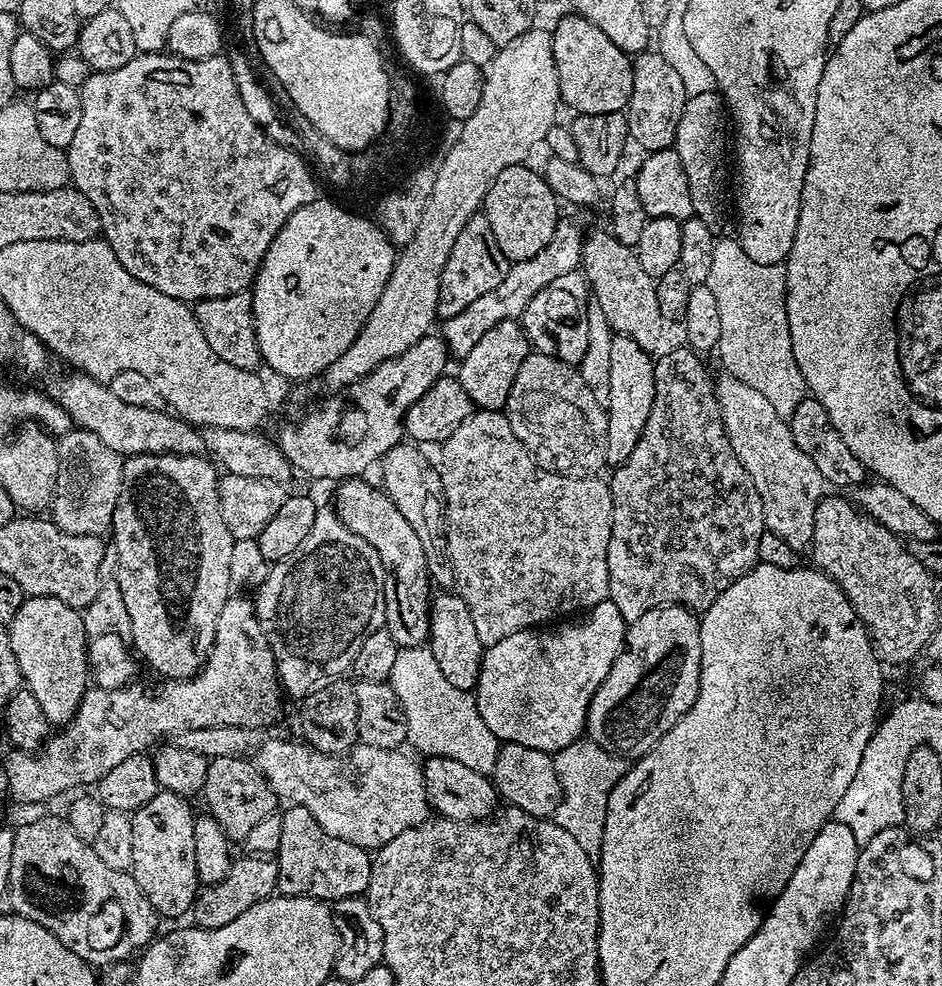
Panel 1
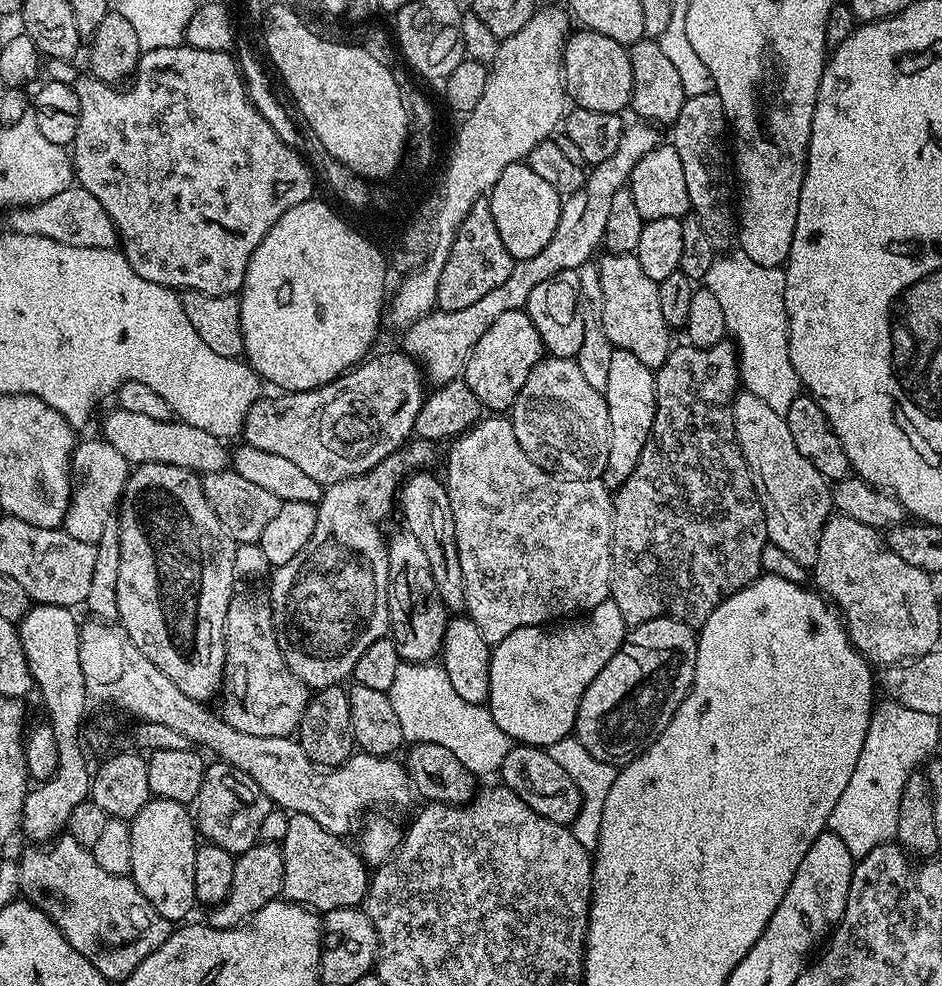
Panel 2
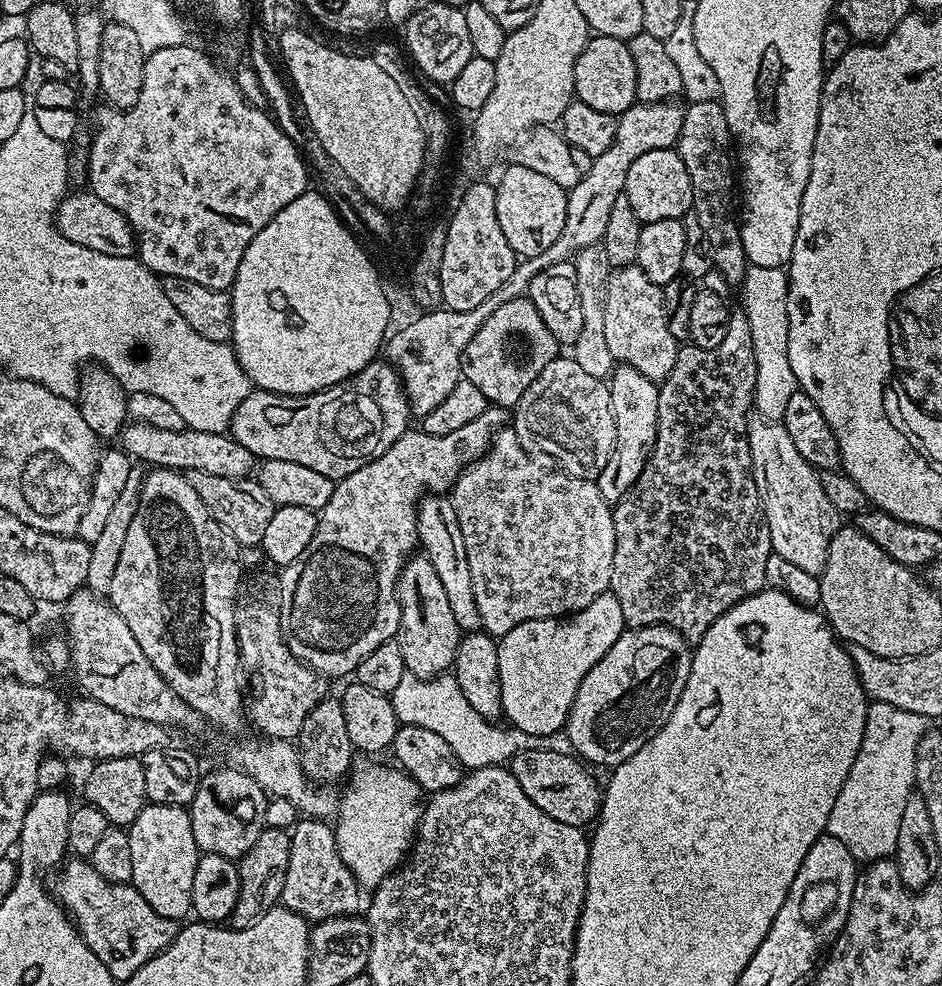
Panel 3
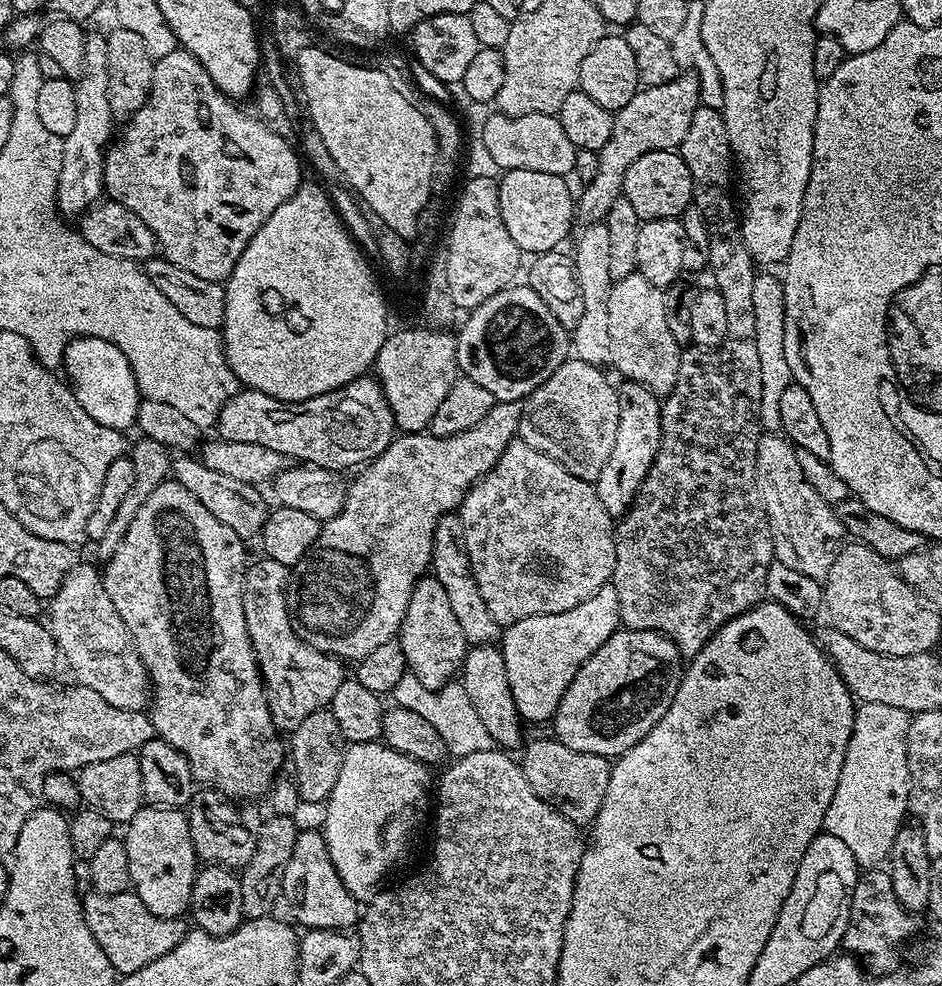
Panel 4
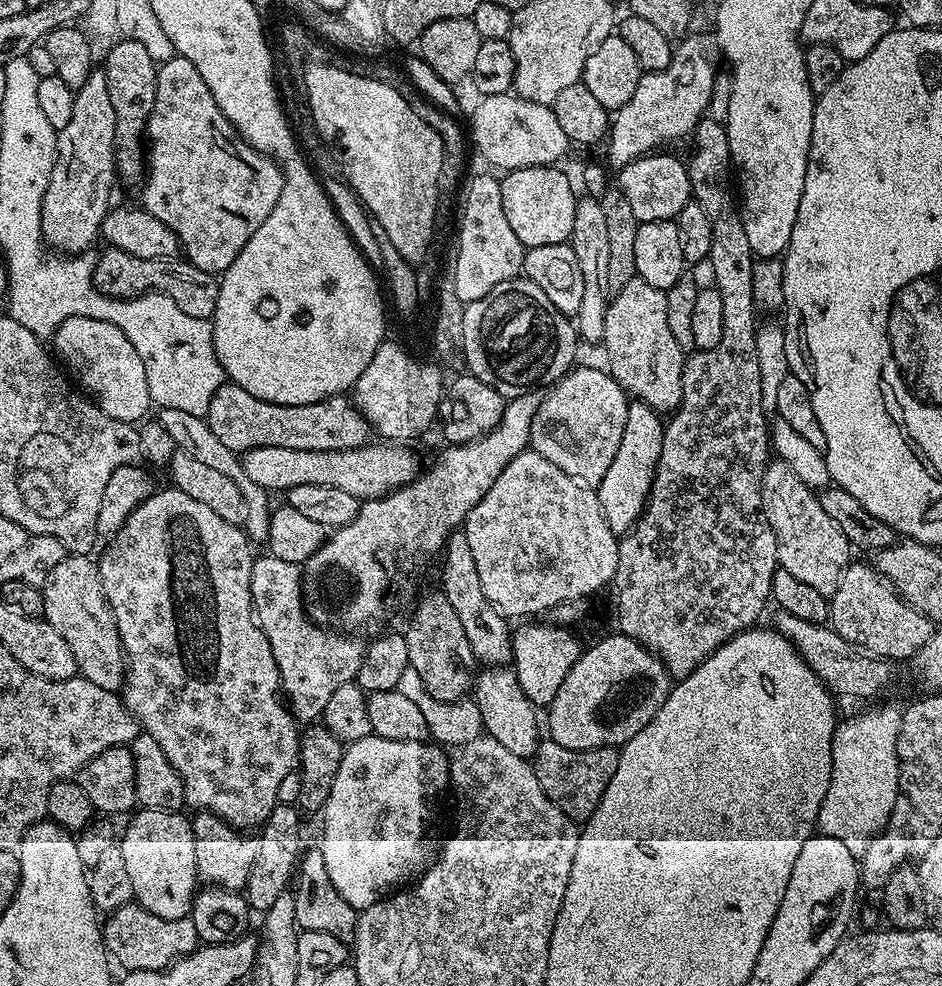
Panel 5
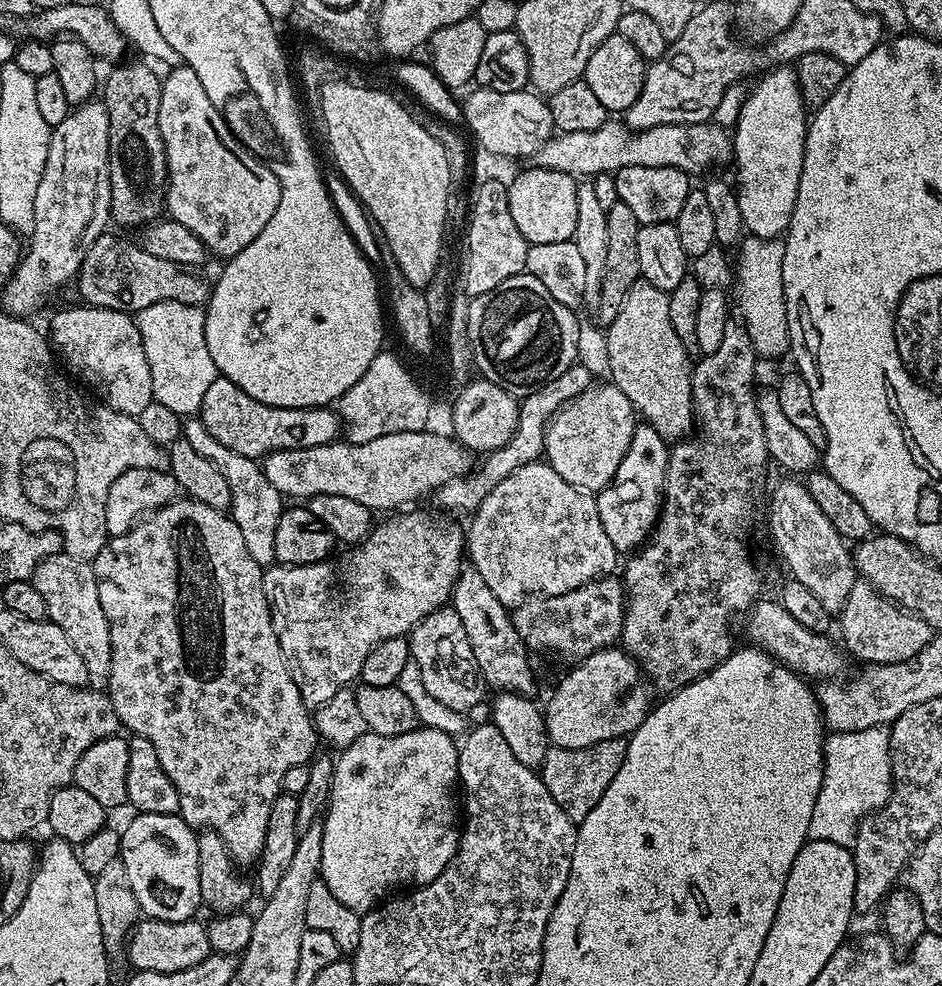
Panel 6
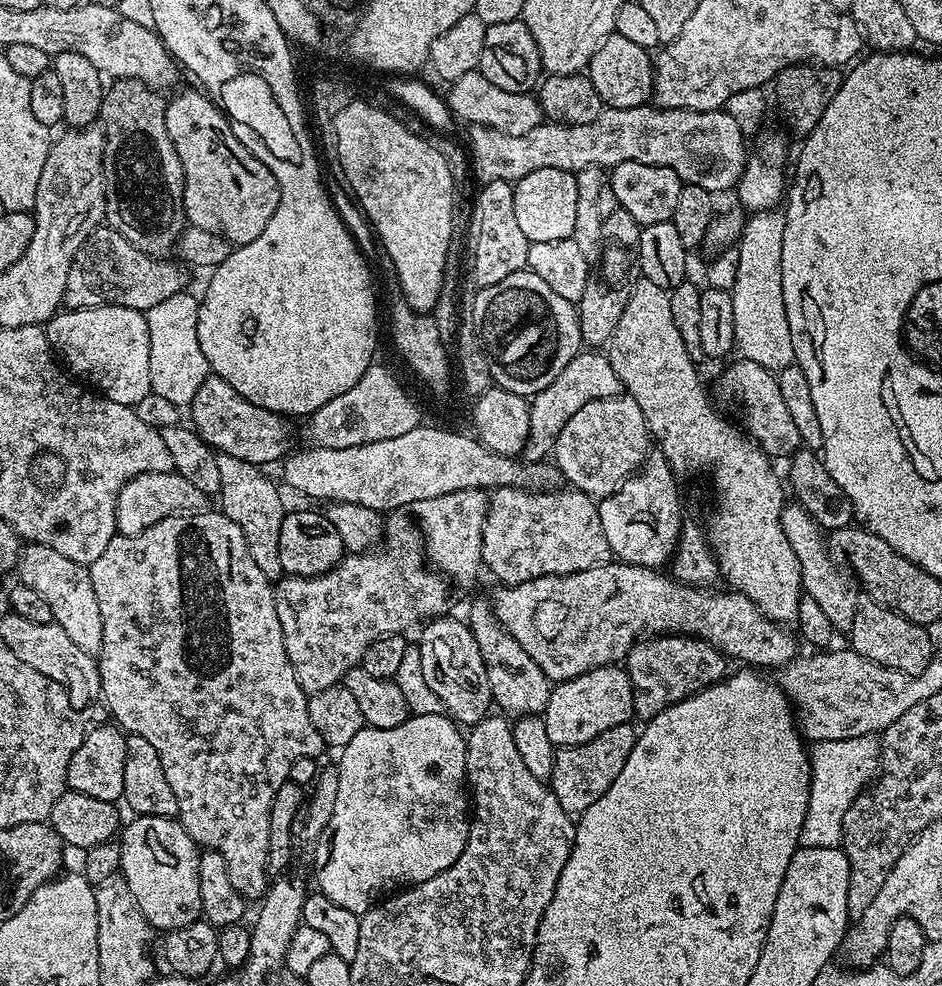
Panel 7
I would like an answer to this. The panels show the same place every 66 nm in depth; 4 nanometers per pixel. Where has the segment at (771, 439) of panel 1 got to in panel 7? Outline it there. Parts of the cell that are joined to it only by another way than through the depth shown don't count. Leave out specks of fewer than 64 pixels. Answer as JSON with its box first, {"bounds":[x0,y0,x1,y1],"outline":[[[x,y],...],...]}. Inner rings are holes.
{"bounds":[780,502,862,633],"outline":[[[795,502],[785,503],[780,521],[786,538],[790,538],[794,555],[798,557],[803,591],[810,598],[814,598],[814,602],[818,602],[818,607],[825,612],[826,618],[830,618],[830,626],[837,633],[851,633],[854,626],[854,614],[862,603],[862,596],[857,585],[842,571],[841,565],[832,559],[832,555],[828,552],[825,533],[820,525],[801,504]]]}

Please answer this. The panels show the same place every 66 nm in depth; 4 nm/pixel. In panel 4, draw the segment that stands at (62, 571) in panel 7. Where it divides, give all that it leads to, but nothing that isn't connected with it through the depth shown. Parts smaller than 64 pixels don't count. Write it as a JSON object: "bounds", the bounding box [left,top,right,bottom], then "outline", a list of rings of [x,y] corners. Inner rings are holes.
{"bounds":[46,562,150,712],"outline":[[[84,562],[77,563],[74,570],[70,570],[70,574],[66,574],[66,578],[62,582],[62,586],[54,593],[50,598],[49,606],[46,608],[46,616],[48,612],[47,623],[50,625],[50,631],[53,638],[56,640],[56,646],[59,655],[68,663],[68,668],[73,672],[75,683],[86,686],[90,690],[96,691],[98,694],[102,694],[102,698],[106,698],[106,702],[110,702],[110,706],[118,706],[122,710],[134,710],[135,712],[145,711],[150,704],[150,681],[148,679],[148,671],[146,666],[140,661],[139,654],[136,653],[136,647],[134,642],[130,638],[130,630],[126,630],[126,622],[122,622],[122,614],[118,614],[118,610],[114,610],[114,602],[110,602],[110,594],[106,594],[106,586],[104,585],[104,578],[99,567],[95,568],[92,564],[84,564]]]}

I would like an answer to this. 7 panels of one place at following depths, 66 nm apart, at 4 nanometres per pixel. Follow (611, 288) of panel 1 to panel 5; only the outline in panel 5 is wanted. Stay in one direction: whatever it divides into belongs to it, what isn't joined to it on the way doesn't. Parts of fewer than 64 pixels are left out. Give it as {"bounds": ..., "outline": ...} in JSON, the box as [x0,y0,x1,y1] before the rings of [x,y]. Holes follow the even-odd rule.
{"bounds":[602,275,686,414],"outline":[[[638,275],[630,282],[626,282],[626,286],[622,286],[622,290],[608,301],[602,347],[608,351],[608,360],[612,363],[610,375],[623,386],[631,399],[646,402],[646,406],[661,414],[671,413],[680,407],[682,370],[686,353],[680,349],[678,342],[674,342],[674,333],[666,323],[665,289],[650,286],[650,282],[646,282]]]}

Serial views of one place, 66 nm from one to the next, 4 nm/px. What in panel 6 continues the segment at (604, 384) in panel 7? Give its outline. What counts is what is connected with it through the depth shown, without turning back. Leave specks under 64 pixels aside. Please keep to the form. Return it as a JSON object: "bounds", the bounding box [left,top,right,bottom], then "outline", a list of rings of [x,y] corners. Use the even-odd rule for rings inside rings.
{"bounds":[434,362,593,514],"outline":[[[577,362],[566,370],[566,374],[558,374],[558,378],[554,378],[554,382],[546,382],[542,387],[529,392],[519,401],[520,417],[510,442],[506,442],[506,446],[487,453],[481,459],[484,461],[481,464],[479,461],[478,467],[471,474],[459,476],[456,480],[446,482],[446,486],[437,488],[434,499],[448,512],[465,512],[465,514],[475,512],[477,506],[486,498],[486,494],[490,494],[490,490],[494,490],[494,486],[498,486],[498,482],[502,482],[502,478],[510,478],[510,474],[514,474],[514,470],[527,464],[537,463],[544,456],[544,435],[548,432],[548,421],[565,404],[578,398],[578,394],[593,387],[593,384],[591,370],[583,362]]]}

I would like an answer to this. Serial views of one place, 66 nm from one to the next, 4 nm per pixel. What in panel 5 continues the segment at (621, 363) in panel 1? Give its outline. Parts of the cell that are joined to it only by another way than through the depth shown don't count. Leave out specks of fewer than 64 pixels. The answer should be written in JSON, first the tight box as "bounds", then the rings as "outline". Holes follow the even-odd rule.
{"bounds":[598,399,664,534],"outline":[[[629,399],[622,443],[618,445],[618,454],[614,454],[614,462],[610,462],[610,470],[606,470],[606,478],[602,478],[598,486],[602,514],[606,514],[606,522],[614,533],[626,534],[644,513],[648,496],[652,493],[652,479],[656,474],[658,458],[662,454],[664,426],[661,413],[646,406],[646,402]]]}

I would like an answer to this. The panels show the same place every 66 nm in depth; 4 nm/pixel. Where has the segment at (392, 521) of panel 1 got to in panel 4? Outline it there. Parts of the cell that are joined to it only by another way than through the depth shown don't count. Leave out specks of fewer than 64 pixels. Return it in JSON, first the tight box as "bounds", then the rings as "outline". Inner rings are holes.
{"bounds":[398,574,470,692],"outline":[[[425,574],[414,586],[410,594],[410,606],[406,606],[406,618],[402,618],[398,639],[402,654],[406,654],[410,675],[418,678],[418,682],[422,682],[426,690],[437,692],[461,675],[464,656],[470,645],[462,634],[462,626],[458,626],[458,617],[450,607],[446,589],[436,576]]]}

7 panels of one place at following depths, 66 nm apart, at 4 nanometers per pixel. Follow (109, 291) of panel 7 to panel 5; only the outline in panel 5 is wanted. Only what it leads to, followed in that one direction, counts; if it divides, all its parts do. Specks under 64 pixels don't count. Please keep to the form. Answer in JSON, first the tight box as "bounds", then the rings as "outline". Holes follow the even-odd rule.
{"bounds":[92,247,220,320],"outline":[[[113,247],[104,251],[108,252],[95,257],[96,269],[92,275],[96,289],[103,296],[131,298],[145,292],[163,292],[164,295],[174,298],[176,305],[182,310],[186,310],[186,314],[190,314],[190,318],[211,320],[214,310],[218,306],[218,294],[220,293],[220,286],[215,275],[205,275],[203,277],[204,284],[199,284],[195,280],[195,278],[197,279],[195,275],[192,275],[193,277],[183,276],[182,273],[168,268],[172,266],[169,266],[165,261],[134,258],[130,254]]]}

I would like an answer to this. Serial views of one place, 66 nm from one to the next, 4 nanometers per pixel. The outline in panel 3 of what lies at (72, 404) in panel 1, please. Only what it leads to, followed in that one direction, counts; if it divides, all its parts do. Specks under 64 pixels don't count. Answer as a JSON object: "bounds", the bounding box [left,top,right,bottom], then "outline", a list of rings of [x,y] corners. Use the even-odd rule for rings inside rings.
{"bounds":[118,422,254,480],"outline":[[[128,422],[124,424],[122,431],[119,433],[118,440],[119,442],[121,441],[124,443],[121,444],[123,451],[127,452],[128,455],[132,457],[133,461],[144,462],[140,460],[146,460],[149,463],[147,465],[150,465],[152,468],[174,468],[185,474],[193,472],[194,470],[202,470],[206,474],[218,474],[218,478],[234,478],[235,480],[245,479],[245,477],[247,477],[254,468],[254,457],[250,454],[250,450],[246,450],[246,446],[238,446],[238,442],[234,439],[233,436],[223,432],[203,432],[202,430],[194,430],[193,428],[187,426],[180,430],[162,430],[148,424]]]}

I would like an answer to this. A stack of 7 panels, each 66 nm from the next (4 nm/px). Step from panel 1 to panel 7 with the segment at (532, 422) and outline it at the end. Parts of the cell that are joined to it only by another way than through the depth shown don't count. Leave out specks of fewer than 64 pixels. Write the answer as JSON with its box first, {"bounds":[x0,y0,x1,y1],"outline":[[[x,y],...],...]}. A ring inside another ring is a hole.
{"bounds":[554,394,649,498],"outline":[[[621,394],[609,400],[586,402],[586,406],[562,426],[556,435],[554,463],[560,469],[561,477],[569,480],[575,491],[603,498],[612,495],[625,478],[639,469],[649,451],[646,418],[642,410],[638,410],[638,402]]]}

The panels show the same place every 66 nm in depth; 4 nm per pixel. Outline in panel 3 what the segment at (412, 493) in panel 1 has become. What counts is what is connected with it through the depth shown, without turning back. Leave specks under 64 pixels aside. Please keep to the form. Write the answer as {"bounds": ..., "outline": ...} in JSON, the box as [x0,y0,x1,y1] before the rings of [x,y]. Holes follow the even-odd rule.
{"bounds":[417,495,481,633],"outline":[[[425,495],[417,509],[417,535],[423,555],[427,556],[430,566],[438,570],[438,579],[446,589],[450,611],[461,633],[481,631],[478,602],[474,602],[474,582],[470,579],[470,562],[466,558],[466,545],[462,539],[462,526],[458,526],[458,514],[447,495]]]}

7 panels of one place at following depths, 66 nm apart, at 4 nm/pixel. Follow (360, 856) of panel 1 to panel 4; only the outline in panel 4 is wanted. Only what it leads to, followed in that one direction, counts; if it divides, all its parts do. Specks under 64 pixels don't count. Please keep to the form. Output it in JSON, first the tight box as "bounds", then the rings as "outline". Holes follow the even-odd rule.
{"bounds":[282,831,362,932],"outline":[[[297,831],[294,854],[290,854],[290,862],[286,862],[282,896],[285,901],[288,899],[292,903],[292,912],[297,920],[295,923],[301,929],[317,928],[342,932],[355,929],[359,925],[362,915],[361,901],[355,900],[350,890],[346,890],[342,878],[338,878],[338,870],[334,870],[334,862],[330,858],[323,831]]]}

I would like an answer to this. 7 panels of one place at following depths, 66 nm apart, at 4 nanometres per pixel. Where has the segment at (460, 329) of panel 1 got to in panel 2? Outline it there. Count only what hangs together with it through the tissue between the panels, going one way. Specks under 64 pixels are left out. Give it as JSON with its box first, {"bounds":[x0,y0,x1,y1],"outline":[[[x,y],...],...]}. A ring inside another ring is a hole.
{"bounds":[403,122,662,386],"outline":[[[648,122],[635,123],[629,123],[625,127],[622,142],[618,142],[618,150],[614,150],[613,157],[595,165],[585,175],[584,185],[561,203],[554,238],[546,242],[543,250],[534,254],[534,258],[513,263],[510,278],[506,278],[506,282],[502,282],[498,290],[490,290],[490,294],[485,294],[478,302],[474,302],[474,306],[466,306],[466,310],[453,312],[433,310],[408,326],[403,333],[403,351],[420,365],[423,375],[429,381],[432,379],[433,385],[439,386],[461,379],[468,364],[468,355],[474,350],[478,338],[482,338],[482,334],[490,330],[490,325],[498,319],[498,314],[506,310],[523,309],[530,298],[530,290],[534,290],[538,282],[546,282],[546,278],[554,278],[554,274],[559,272],[575,272],[597,255],[596,247],[599,249],[604,242],[606,217],[610,214],[610,201],[614,199],[614,194],[618,194],[618,190],[627,185],[632,167],[662,142],[659,127]]]}

